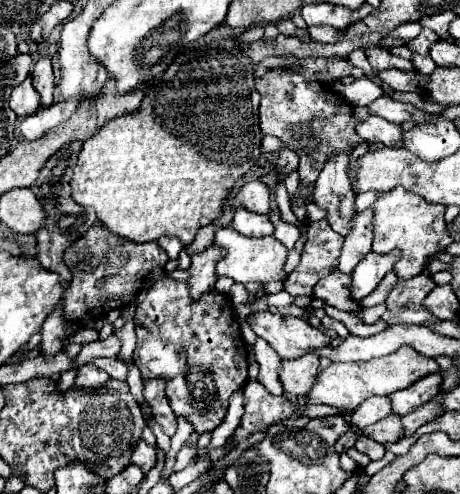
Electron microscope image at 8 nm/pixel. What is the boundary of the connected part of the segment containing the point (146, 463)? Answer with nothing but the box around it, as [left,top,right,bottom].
[132,440,156,474]

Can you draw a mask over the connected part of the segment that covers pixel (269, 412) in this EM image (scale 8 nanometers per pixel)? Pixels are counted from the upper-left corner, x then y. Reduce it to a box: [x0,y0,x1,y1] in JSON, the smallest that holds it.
[242,380,294,432]

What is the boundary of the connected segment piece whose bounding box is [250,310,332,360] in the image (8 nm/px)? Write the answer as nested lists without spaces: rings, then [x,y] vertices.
[[[268,310],[254,312],[250,316],[250,326],[276,350],[280,360],[294,360],[332,344],[330,336],[310,326],[308,320],[296,316],[272,314]]]

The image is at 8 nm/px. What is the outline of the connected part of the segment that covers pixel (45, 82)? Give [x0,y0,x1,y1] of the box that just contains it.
[32,56,54,108]

